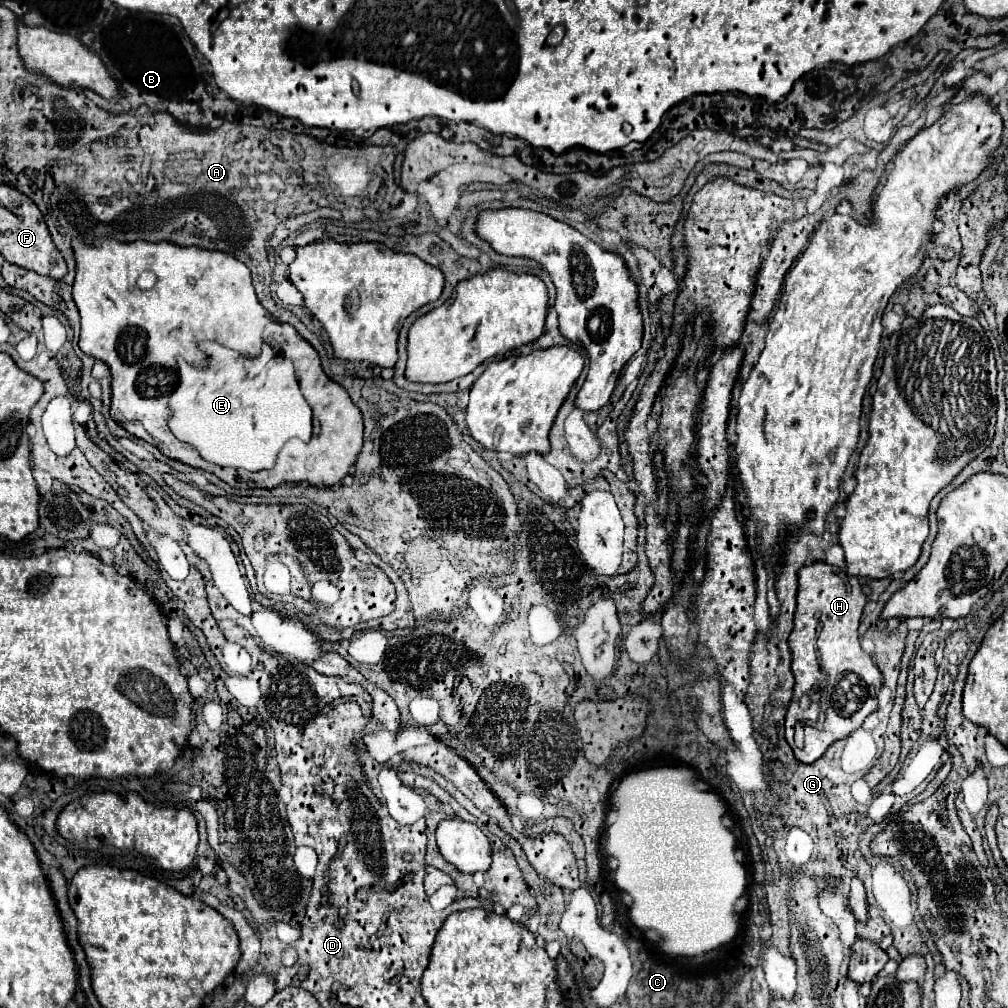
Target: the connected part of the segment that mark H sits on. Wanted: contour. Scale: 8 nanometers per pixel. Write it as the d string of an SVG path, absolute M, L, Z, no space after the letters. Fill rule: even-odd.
M825 562L807 564L799 568L797 576L795 628L789 636L795 688L785 716L785 736L795 758L803 764L811 764L821 758L833 742L847 738L877 710L877 692L883 684L883 676L873 658L859 644L857 628L867 602L859 578L847 578L845 570ZM803 698L809 700L807 708L801 706ZM797 724L805 730L805 744L801 748L795 746L793 740Z

